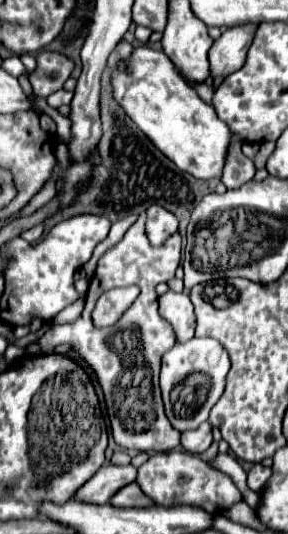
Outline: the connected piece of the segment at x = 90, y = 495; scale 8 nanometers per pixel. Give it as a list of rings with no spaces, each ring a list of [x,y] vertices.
[[[103,464],[75,494],[77,502],[85,504],[107,504],[113,492],[123,488],[123,484],[129,484],[135,480],[135,466],[113,466]]]

